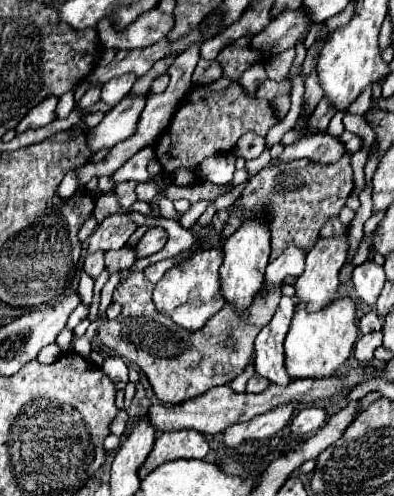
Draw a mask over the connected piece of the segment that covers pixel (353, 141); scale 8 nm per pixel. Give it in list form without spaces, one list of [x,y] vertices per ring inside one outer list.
[[[343,133],[339,139],[345,143],[345,147],[347,147],[347,151],[349,151],[349,153],[357,153],[357,151],[363,147],[361,137],[359,137],[359,135],[355,135],[355,133]]]

